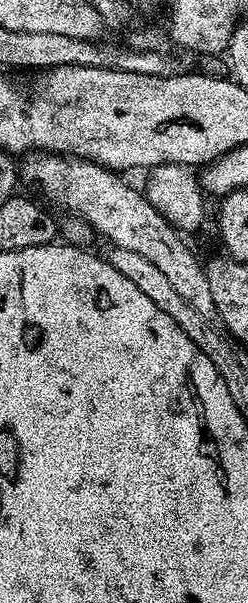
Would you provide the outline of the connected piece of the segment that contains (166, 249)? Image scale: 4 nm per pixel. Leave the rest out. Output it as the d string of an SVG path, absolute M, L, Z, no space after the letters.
M32 151L18 162L17 177L22 184L24 181L32 185L44 202L64 205L68 214L84 217L100 238L108 237L111 245L125 247L125 251L137 251L137 255L149 259L149 263L155 264L169 278L171 286L196 311L201 311L201 315L211 317L215 313L204 262L195 258L194 251L179 238L182 236L152 207L140 190L138 193L133 186L126 185L118 172L93 161L84 161L82 157Z

